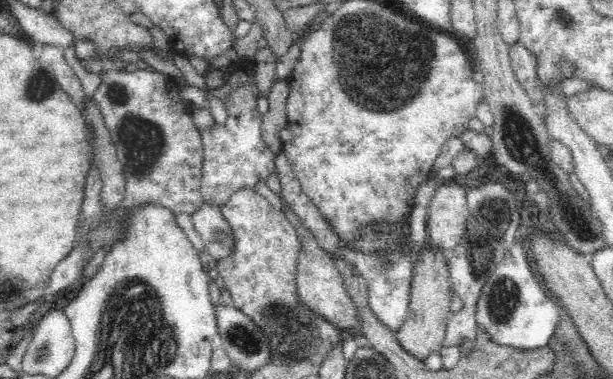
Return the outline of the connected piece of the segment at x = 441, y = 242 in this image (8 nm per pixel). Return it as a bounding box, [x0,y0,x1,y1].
[427,182,470,251]

